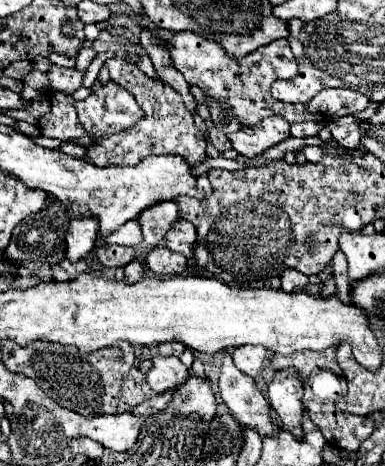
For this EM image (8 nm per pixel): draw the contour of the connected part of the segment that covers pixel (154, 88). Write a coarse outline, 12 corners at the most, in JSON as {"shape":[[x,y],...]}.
{"shape":[[102,30],[110,78],[146,116],[96,140],[86,160],[134,166],[152,154],[206,158],[182,96],[126,62],[130,40]]}

